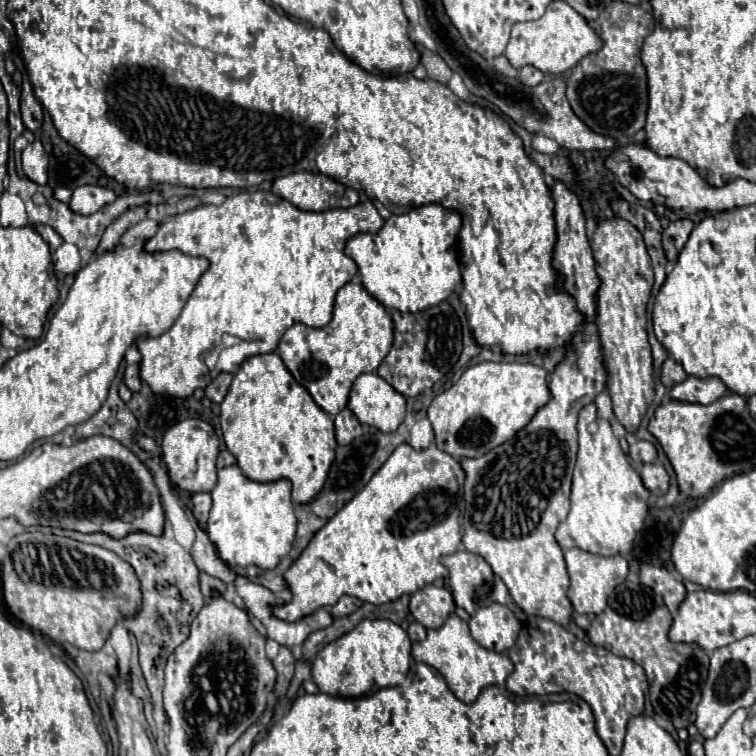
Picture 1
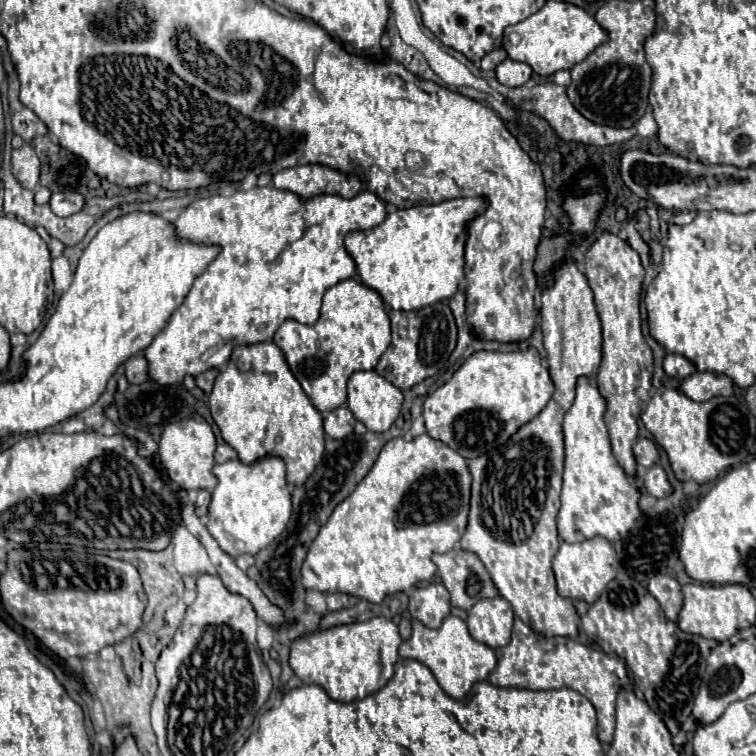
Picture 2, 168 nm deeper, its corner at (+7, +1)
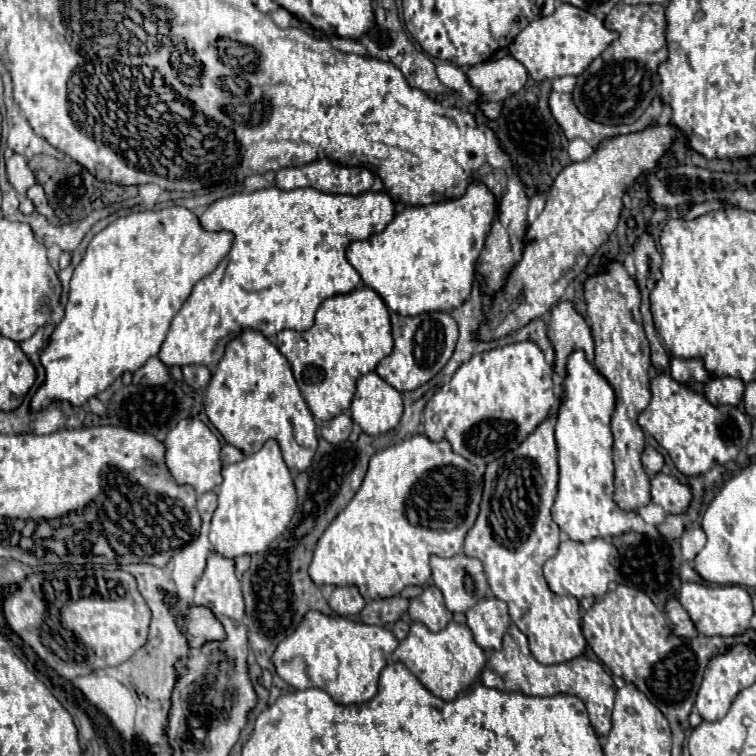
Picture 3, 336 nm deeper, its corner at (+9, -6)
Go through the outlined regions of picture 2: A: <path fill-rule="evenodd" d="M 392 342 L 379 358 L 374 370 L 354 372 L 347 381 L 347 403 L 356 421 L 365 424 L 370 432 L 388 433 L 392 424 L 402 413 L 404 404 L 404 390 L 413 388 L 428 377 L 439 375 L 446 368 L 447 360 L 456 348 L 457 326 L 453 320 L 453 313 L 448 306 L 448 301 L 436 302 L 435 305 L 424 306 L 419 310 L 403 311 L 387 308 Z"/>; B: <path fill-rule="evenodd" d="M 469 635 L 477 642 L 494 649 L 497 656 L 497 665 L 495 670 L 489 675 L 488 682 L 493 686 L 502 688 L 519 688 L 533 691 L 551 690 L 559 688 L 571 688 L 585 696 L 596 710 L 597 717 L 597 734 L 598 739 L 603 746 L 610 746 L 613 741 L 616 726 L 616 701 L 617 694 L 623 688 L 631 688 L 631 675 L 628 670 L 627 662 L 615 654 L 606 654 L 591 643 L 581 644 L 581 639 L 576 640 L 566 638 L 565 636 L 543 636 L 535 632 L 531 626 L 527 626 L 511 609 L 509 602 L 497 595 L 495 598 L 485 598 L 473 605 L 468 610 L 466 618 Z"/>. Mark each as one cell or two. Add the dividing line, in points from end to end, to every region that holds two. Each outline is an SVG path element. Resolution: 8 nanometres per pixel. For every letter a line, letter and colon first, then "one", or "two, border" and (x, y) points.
A: two, border (373, 371), (376, 371), (393, 383), (402, 392)
B: two, border (515, 616), (509, 641), (505, 645), (494, 649)

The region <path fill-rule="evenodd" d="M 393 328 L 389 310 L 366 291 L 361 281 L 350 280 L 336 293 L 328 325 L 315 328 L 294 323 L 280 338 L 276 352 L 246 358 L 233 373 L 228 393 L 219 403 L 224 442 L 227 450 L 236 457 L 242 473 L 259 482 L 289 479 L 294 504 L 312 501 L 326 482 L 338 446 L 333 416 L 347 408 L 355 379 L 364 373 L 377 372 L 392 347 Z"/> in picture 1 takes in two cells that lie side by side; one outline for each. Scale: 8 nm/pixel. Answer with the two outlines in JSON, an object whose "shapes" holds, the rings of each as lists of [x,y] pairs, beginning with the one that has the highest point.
{"shapes":[[[[350,280],[336,293],[328,325],[315,328],[302,323],[292,324],[280,338],[277,352],[316,405],[335,416],[347,408],[355,379],[364,373],[377,372],[392,347],[393,328],[389,310],[366,291],[361,281]]],[[[278,352],[246,358],[233,373],[228,393],[219,406],[219,422],[225,445],[236,457],[242,473],[259,482],[289,479],[292,483],[291,498],[294,504],[312,501],[326,482],[328,470],[335,458],[335,449],[338,446],[335,422],[333,416],[318,407],[307,389],[294,379]]]]}

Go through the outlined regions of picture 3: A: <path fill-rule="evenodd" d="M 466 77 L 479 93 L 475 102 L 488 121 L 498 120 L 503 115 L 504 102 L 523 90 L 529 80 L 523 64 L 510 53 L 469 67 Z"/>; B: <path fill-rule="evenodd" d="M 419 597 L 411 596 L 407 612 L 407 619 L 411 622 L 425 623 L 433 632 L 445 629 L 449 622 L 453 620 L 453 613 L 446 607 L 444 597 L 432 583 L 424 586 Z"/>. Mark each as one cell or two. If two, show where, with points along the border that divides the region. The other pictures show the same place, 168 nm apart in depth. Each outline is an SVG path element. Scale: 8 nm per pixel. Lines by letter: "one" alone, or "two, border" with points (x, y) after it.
A: one
B: one

